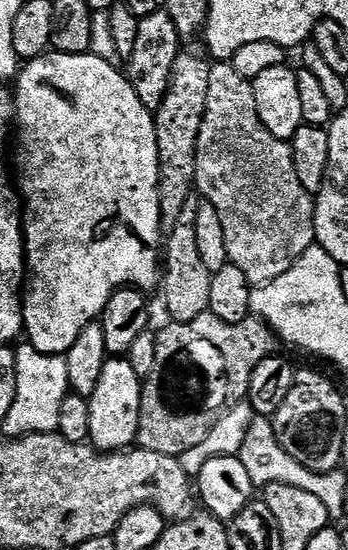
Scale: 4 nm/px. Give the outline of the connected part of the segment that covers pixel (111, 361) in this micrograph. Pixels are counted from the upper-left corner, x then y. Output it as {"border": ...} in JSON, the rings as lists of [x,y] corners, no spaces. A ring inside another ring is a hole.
{"border":[[[108,357],[101,372],[101,381],[89,399],[90,445],[104,452],[122,452],[132,445],[139,436],[141,420],[141,396],[143,382],[137,372],[127,363],[126,357]]]}

